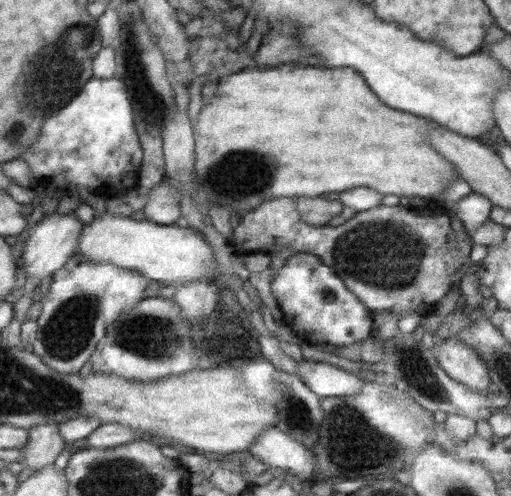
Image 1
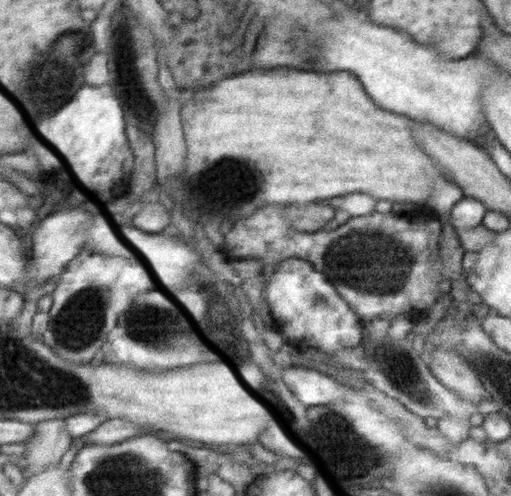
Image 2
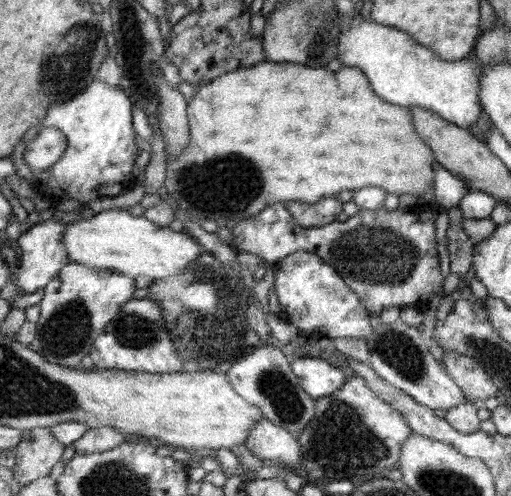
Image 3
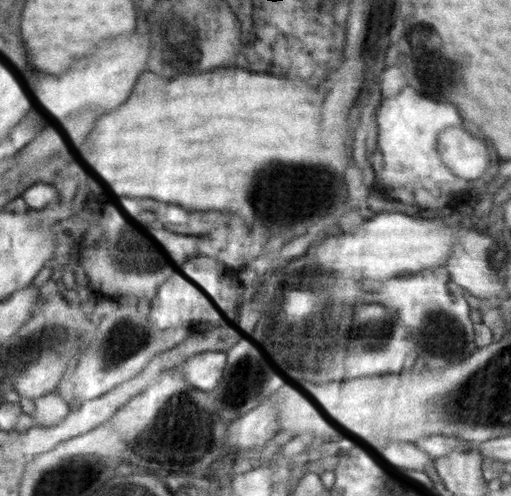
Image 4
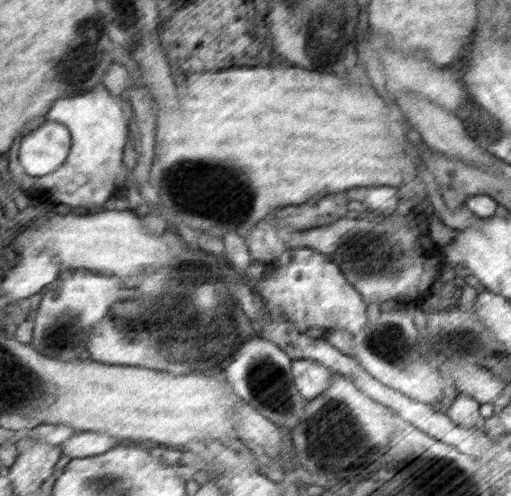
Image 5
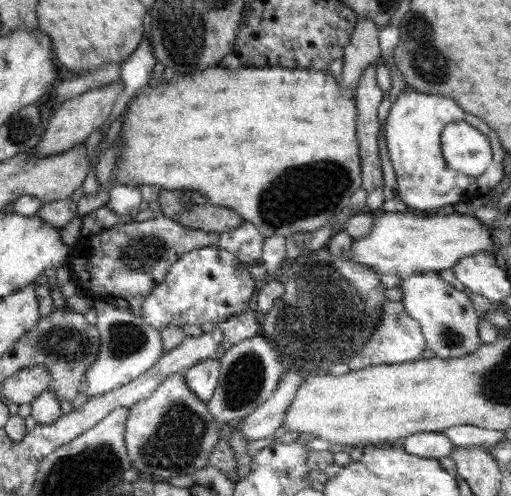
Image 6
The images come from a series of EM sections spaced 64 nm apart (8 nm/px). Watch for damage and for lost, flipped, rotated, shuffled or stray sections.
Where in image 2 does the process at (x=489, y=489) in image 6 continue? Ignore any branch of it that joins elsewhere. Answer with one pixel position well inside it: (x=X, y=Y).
(x=49, y=441)

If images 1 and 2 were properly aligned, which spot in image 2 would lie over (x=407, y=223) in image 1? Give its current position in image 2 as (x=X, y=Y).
(x=399, y=229)

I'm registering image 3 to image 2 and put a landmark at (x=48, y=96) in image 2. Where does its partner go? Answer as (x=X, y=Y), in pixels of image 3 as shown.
(x=58, y=88)

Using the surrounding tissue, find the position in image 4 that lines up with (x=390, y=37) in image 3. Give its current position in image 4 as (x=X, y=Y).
(x=113, y=44)

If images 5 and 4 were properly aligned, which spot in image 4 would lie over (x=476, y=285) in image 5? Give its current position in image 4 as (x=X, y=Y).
(x=42, y=277)

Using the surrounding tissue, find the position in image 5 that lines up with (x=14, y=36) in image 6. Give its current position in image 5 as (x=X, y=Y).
(x=496, y=36)

